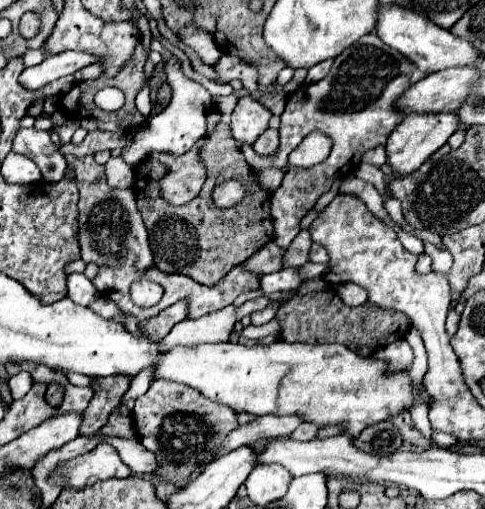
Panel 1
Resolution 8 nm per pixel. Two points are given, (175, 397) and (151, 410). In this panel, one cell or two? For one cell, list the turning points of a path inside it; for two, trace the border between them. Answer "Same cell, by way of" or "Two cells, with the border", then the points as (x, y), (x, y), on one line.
Same cell, by way of (163, 406)

